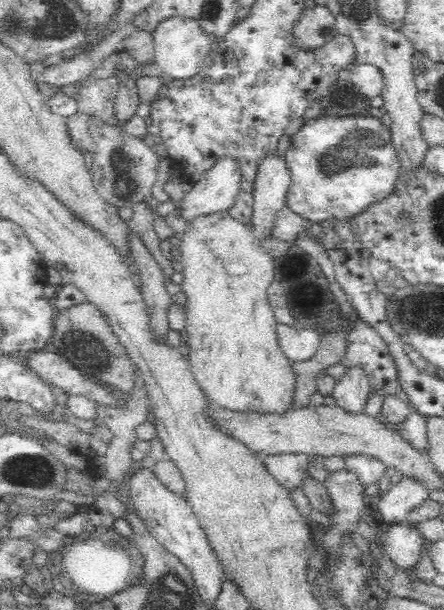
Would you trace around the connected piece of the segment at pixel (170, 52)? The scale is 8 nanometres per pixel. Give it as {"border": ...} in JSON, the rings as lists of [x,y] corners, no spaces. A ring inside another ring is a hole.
{"border":[[[170,17],[162,21],[154,31],[152,37],[155,52],[152,62],[155,63],[164,79],[184,80],[190,79],[200,73],[212,39],[195,21],[183,17]]]}

